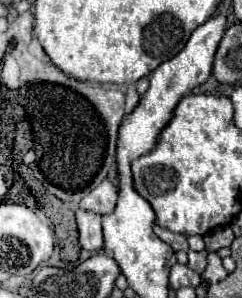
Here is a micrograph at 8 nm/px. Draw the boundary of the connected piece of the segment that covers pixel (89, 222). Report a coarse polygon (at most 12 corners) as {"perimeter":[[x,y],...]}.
{"perimeter":[[76,211],[80,245],[102,251],[102,221],[88,211]]}

